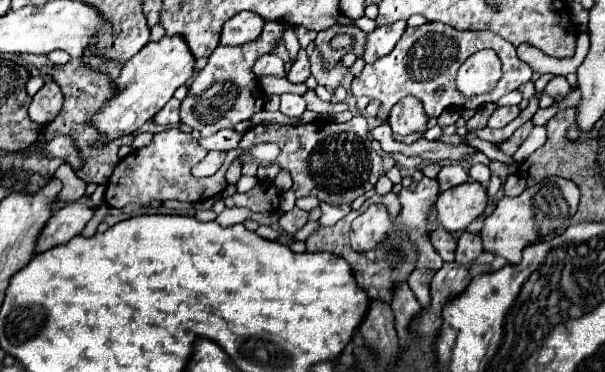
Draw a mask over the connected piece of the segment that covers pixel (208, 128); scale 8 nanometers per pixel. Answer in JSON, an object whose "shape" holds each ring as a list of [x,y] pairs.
{"shape":[[[266,21],[258,40],[242,46],[218,46],[208,58],[208,64],[198,72],[188,96],[182,100],[180,120],[192,126],[200,136],[212,136],[218,130],[234,128],[238,122],[250,120],[252,114],[260,112],[264,108],[264,92],[252,72],[252,66],[260,56],[270,54],[280,44],[282,32],[284,24]]]}

